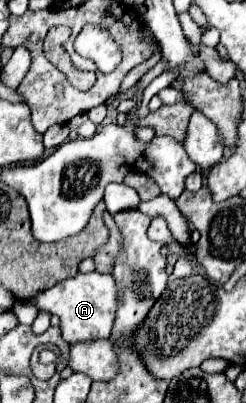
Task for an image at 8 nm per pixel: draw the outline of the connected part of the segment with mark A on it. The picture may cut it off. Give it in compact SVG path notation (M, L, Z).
M78 272L74 278L68 278L60 284L56 284L50 290L40 292L32 304L36 308L42 308L50 314L56 314L60 318L60 330L62 338L68 344L76 342L92 342L100 338L108 338L116 320L116 310L118 310L118 288L116 282L110 274L82 274Z

